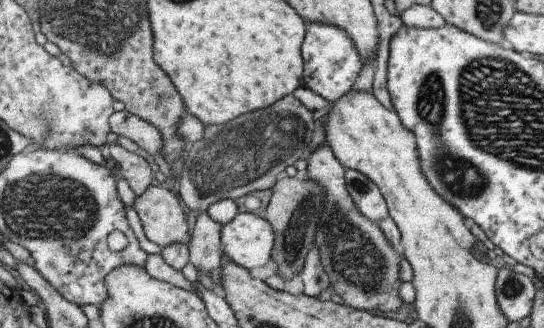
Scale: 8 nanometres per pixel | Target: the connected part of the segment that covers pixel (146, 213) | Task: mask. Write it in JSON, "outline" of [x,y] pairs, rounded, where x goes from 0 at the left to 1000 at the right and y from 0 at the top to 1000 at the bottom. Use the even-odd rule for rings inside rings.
{"outline":[[[278,564],[265,591],[246,601],[243,637],[248,640],[256,662],[270,732],[289,747],[294,759],[320,738],[347,741],[351,692],[344,683],[336,622],[329,616],[329,607],[314,582],[307,582],[307,576],[300,576],[294,567],[281,570]]]}

